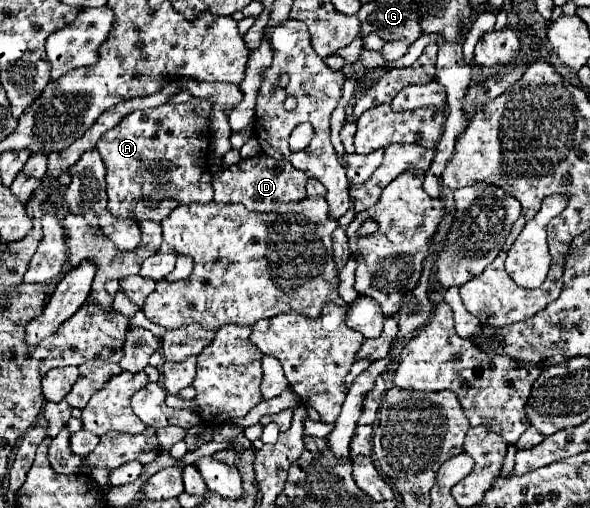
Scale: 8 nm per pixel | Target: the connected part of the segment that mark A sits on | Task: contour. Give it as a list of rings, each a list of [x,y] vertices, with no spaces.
[[[193,97],[189,103],[133,111],[103,133],[97,149],[107,169],[109,209],[115,217],[133,219],[133,207],[143,197],[149,197],[153,203],[165,197],[177,199],[179,205],[213,201],[213,177],[207,165],[209,115],[211,101]]]

